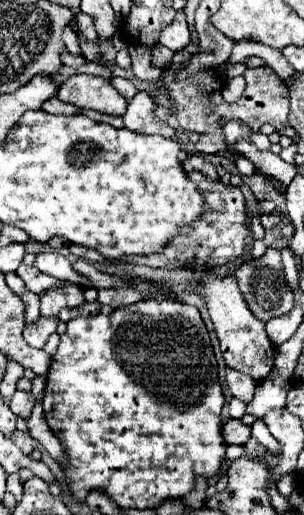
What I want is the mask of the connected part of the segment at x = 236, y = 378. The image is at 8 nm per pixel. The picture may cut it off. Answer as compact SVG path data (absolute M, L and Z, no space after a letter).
M227 369L227 385L229 385L229 391L233 393L233 397L249 403L255 395L255 387L257 387L257 381L241 371L235 371L235 369Z

